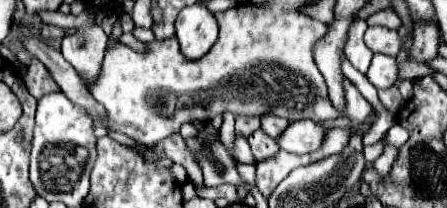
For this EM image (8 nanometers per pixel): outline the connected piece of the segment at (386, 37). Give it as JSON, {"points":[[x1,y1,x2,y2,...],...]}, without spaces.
{"points":[[369,26,365,32,365,44,371,52,381,52,389,56,397,56,401,50,401,38,395,30,383,26]]}

